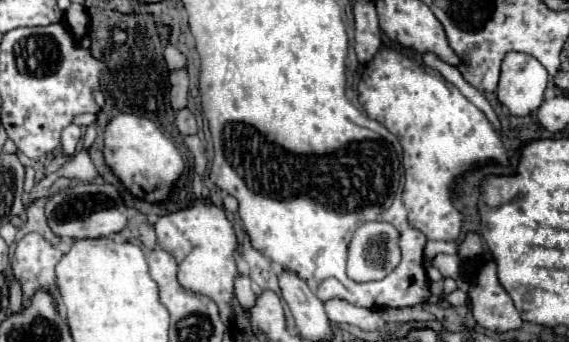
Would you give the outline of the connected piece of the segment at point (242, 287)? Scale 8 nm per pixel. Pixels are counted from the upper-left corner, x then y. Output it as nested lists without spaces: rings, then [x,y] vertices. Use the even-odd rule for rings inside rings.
[[[239,273],[237,275],[237,279],[235,279],[235,295],[237,295],[237,299],[239,299],[239,303],[241,303],[241,307],[247,311],[251,305],[253,305],[253,301],[255,301],[255,293],[253,293],[253,289],[251,289],[251,279],[247,277],[247,275],[243,275],[243,273]]]

